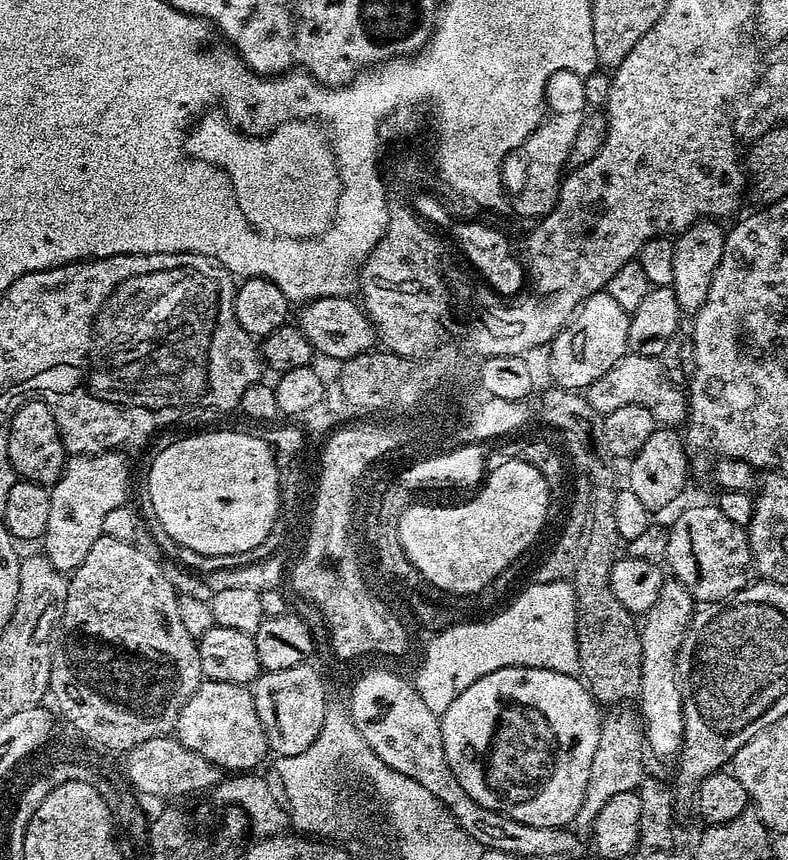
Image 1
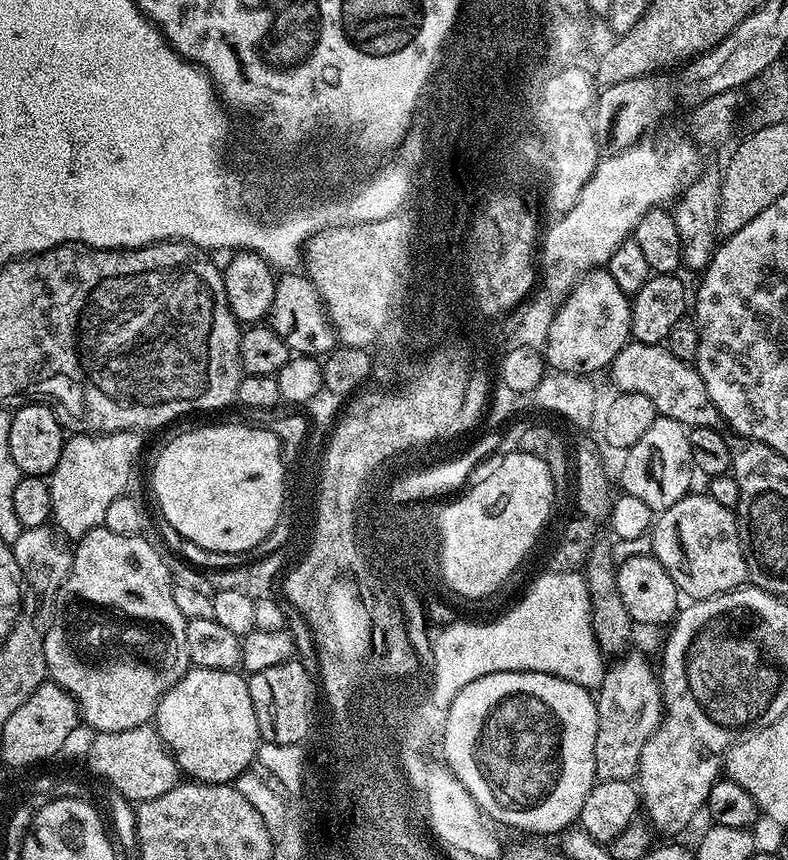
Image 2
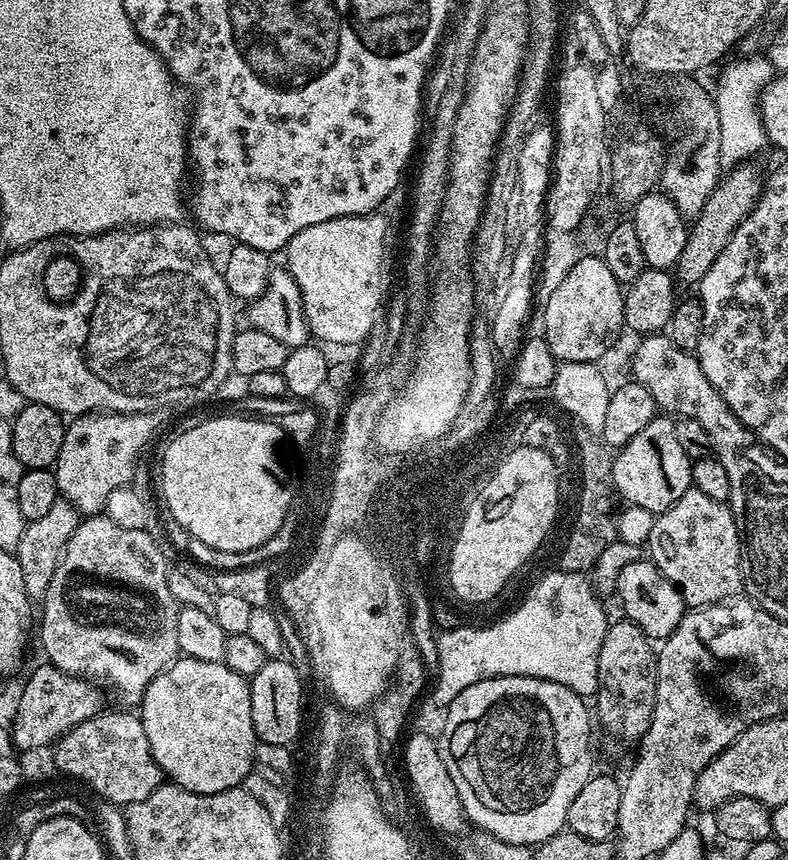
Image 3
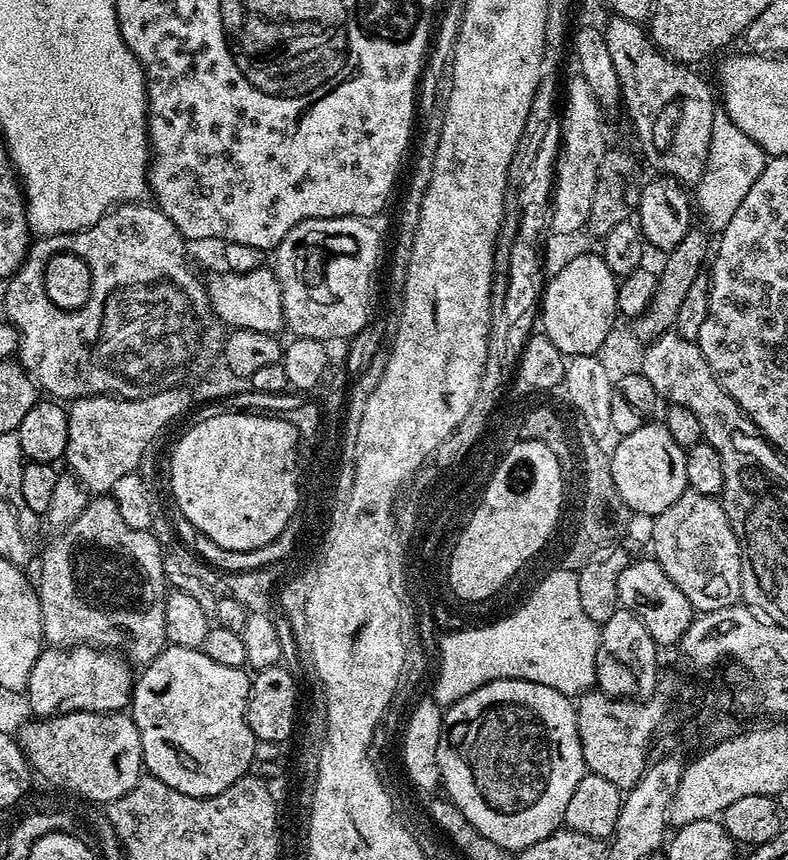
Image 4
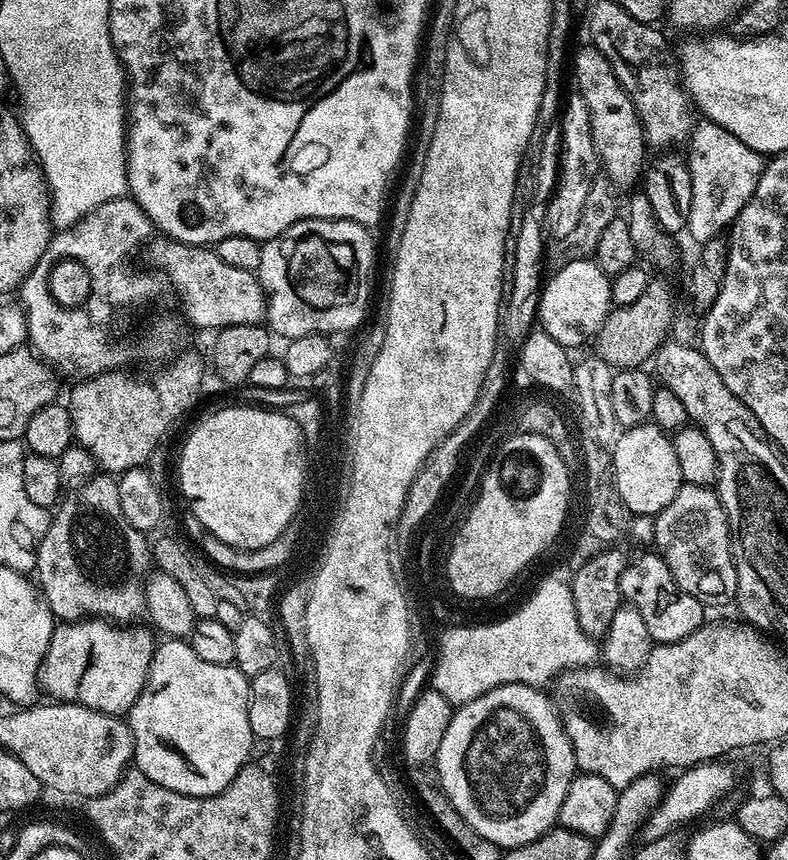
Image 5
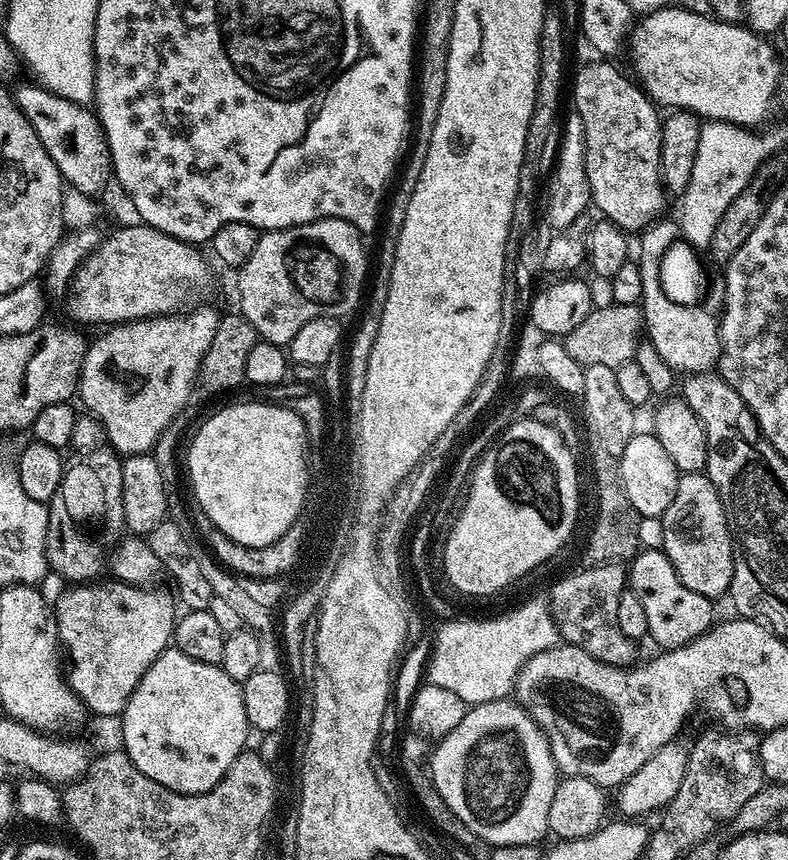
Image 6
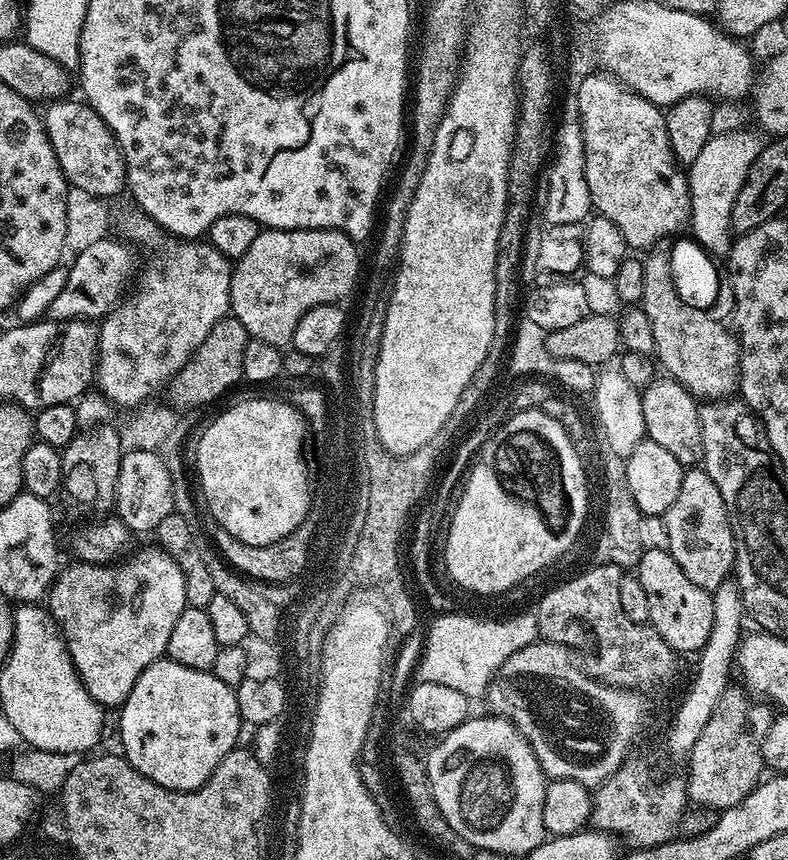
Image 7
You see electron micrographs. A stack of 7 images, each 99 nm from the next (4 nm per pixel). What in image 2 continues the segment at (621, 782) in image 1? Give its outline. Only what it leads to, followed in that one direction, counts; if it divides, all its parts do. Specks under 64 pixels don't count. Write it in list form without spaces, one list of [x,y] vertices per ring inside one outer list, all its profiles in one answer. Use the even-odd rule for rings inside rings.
[[[628,650],[619,657],[616,665],[604,673],[604,681],[595,693],[598,730],[594,738],[594,766],[597,781],[631,781],[640,769],[640,755],[652,732],[660,723],[662,701],[654,670],[640,652]]]

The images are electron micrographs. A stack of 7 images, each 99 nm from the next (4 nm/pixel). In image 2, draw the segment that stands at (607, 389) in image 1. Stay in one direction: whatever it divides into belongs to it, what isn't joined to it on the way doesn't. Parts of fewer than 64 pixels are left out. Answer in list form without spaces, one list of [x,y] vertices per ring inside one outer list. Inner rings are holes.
[[[664,344],[624,345],[610,365],[610,379],[620,392],[645,396],[654,402],[659,415],[685,426],[716,428],[721,423],[720,412],[710,402],[705,386],[695,367],[684,360],[674,358]]]

